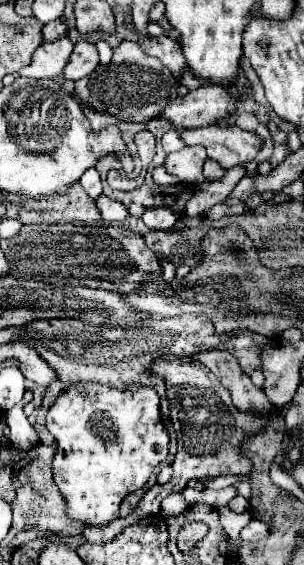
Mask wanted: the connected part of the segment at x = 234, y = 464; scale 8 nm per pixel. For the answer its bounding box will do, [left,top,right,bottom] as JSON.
[138,355,266,515]

